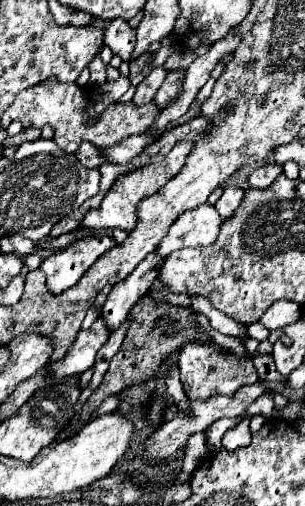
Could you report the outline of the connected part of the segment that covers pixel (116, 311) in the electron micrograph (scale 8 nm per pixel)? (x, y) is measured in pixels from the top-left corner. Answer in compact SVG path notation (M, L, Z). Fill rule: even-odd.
M153 251L137 265L137 269L127 279L113 285L113 289L105 301L103 313L101 313L107 319L107 327L111 331L117 329L127 319L127 315L129 315L131 307L137 303L137 299L141 299L149 291L151 283L159 275L159 267L163 267L163 263L165 263L165 257L159 259L159 255L155 255L155 251Z

